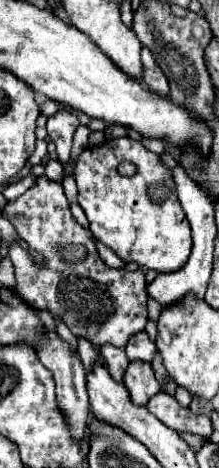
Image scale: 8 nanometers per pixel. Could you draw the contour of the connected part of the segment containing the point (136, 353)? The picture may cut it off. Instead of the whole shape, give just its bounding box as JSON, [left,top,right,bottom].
[124,330,156,362]

